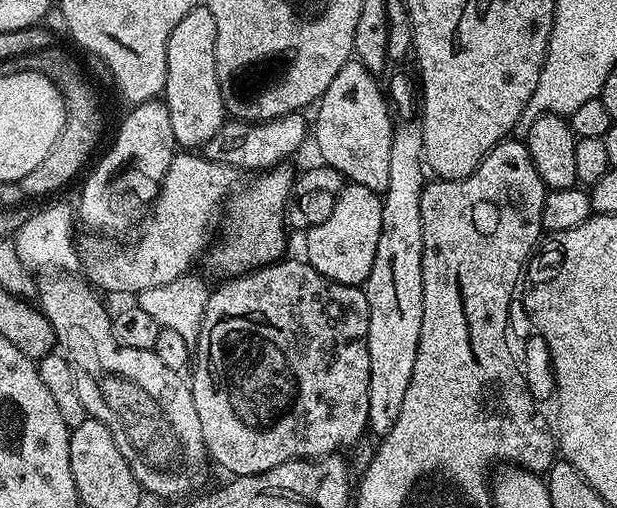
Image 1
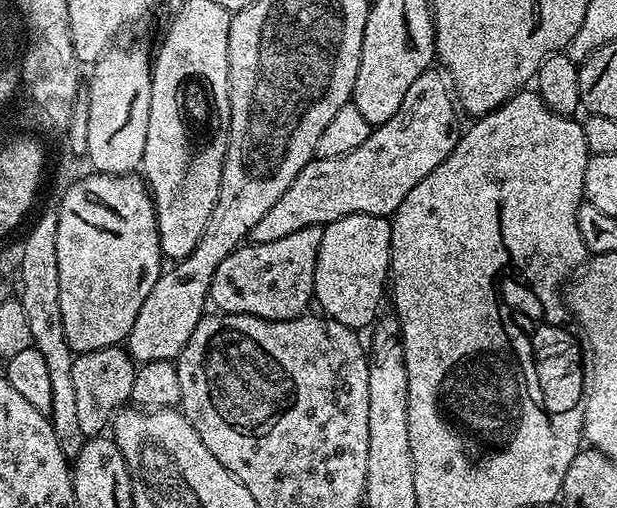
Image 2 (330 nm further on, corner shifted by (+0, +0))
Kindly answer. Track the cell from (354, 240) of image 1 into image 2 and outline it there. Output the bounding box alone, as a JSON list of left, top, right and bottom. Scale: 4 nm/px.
[314,214,392,330]

